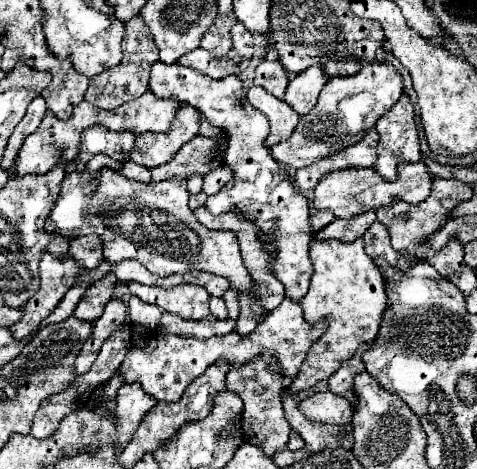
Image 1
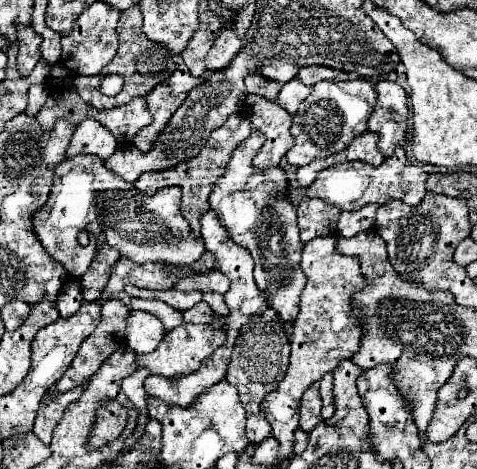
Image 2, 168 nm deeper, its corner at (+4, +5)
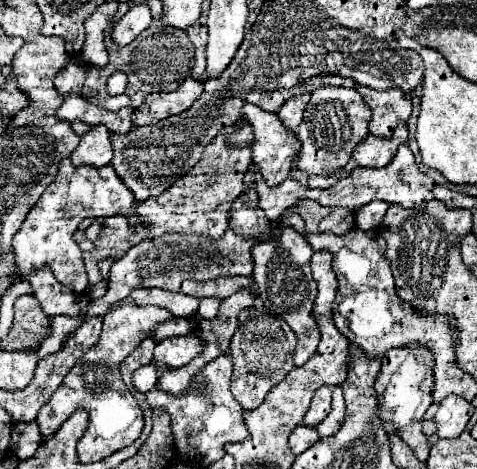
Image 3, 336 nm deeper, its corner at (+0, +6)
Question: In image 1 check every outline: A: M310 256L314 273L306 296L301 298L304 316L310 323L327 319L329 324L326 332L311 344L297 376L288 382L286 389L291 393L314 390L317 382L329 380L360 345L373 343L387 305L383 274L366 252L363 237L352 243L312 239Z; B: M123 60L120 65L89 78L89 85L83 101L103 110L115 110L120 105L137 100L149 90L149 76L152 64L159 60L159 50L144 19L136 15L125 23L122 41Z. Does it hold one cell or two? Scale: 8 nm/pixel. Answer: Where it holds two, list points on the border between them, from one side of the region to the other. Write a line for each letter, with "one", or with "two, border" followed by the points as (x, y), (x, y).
A: one
B: one

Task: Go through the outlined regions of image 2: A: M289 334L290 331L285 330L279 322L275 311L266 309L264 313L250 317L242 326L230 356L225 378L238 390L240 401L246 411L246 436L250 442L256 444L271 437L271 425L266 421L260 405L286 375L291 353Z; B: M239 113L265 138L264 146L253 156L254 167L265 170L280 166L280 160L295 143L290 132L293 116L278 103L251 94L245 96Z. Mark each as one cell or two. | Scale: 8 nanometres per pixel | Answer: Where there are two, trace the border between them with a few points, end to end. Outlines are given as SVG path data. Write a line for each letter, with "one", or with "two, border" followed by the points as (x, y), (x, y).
A: one
B: one

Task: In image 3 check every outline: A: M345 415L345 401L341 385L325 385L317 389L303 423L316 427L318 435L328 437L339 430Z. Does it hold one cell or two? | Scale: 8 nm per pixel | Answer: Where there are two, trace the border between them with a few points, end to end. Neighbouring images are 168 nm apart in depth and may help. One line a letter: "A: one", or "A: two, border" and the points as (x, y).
A: two, border (332, 388), (330, 390), (330, 409), (317, 426)

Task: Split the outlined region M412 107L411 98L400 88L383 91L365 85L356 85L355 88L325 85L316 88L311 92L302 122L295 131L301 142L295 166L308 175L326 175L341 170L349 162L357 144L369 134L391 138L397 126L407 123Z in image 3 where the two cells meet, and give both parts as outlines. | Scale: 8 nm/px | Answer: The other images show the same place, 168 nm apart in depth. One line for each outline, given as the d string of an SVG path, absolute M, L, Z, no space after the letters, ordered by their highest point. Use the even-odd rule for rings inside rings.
M325 85L313 90L302 122L295 131L301 142L295 166L308 175L326 175L341 170L349 162L357 144L369 136L371 110L356 87Z
M356 85L358 92L372 108L369 122L369 134L382 138L391 138L395 128L401 123L407 123L412 112L411 98L400 88L390 88L383 91L375 90L365 85Z

